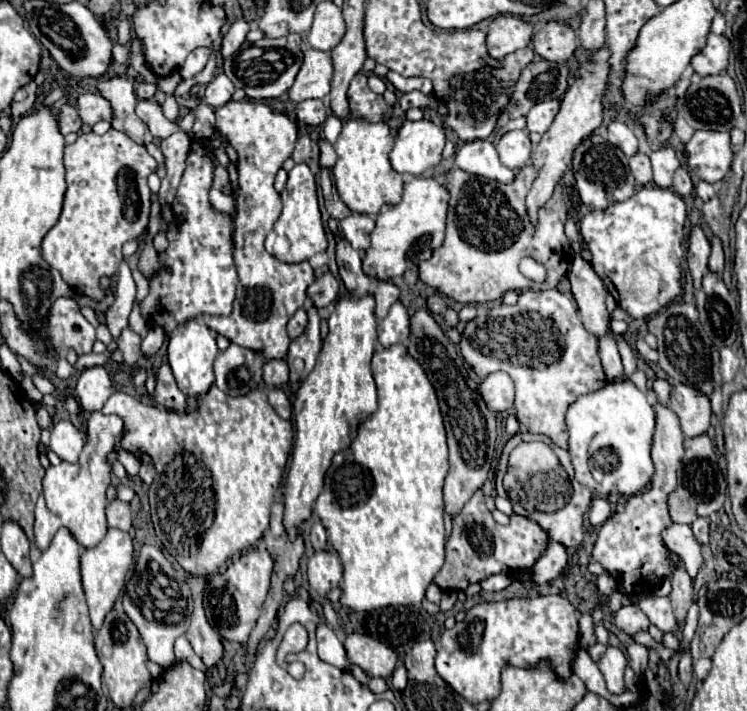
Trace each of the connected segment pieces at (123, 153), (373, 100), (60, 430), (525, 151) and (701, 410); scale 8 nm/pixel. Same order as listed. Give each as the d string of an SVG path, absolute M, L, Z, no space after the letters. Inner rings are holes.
M109 129L103 135L83 133L73 145L65 145L65 169L67 193L63 213L45 235L41 255L61 273L69 287L97 301L107 295L107 291L99 289L99 279L119 271L123 243L147 229L151 205L147 177L157 169L157 163L129 135Z
M357 73L353 77L347 91L347 97L353 119L363 119L369 123L385 121L389 107L385 105L383 95L371 93L371 89L367 85L367 75Z
M67 419L57 421L51 427L51 451L55 451L63 461L77 463L83 451L81 431Z
M521 129L515 131L507 131L499 141L497 141L497 153L499 159L505 167L519 171L521 167L525 167L531 159L531 141L529 135Z
M683 383L673 385L669 407L677 413L681 421L681 431L687 437L703 435L709 429L711 419L711 403L709 397L701 391L687 387Z

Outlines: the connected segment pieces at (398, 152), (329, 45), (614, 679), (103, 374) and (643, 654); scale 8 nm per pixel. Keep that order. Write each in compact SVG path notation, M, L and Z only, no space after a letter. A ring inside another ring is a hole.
M427 119L405 121L395 137L395 147L389 153L389 161L397 173L409 173L417 177L441 161L443 147L443 127L437 127Z
M325 1L315 9L315 21L305 35L305 43L317 51L331 51L341 41L343 31L345 23L341 7L337 7L333 1Z
M607 647L605 655L599 659L599 669L607 681L607 689L609 693L623 693L625 691L625 679L623 679L623 671L627 665L625 655L617 649L617 647Z
M89 367L85 369L75 385L75 395L79 399L81 409L85 411L99 411L103 403L113 393L111 375L103 367Z
M631 643L627 645L627 659L629 659L629 667L635 673L643 673L647 667L647 647L639 645L639 643Z

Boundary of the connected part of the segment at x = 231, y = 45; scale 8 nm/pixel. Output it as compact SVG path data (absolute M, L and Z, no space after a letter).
M243 19L235 21L235 23L229 27L227 35L223 37L223 43L221 43L221 55L223 55L223 57L229 57L229 55L237 53L237 51L241 49L241 45L243 45L247 33L249 33L249 23L245 23Z

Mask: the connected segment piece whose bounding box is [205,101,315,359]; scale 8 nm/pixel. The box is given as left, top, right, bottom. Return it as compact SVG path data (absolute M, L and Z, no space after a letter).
M229 101L215 109L217 129L229 137L229 143L239 153L239 189L237 189L237 213L233 217L233 243L235 243L235 267L237 267L237 293L233 301L233 313L229 317L205 317L209 329L227 337L231 343L261 351L267 359L285 359L289 349L287 321L303 307L307 299L307 287L315 275L307 261L287 265L267 255L263 241L273 229L281 211L281 197L273 187L277 171L285 159L291 157L297 141L297 125L287 115L269 109L259 101Z

